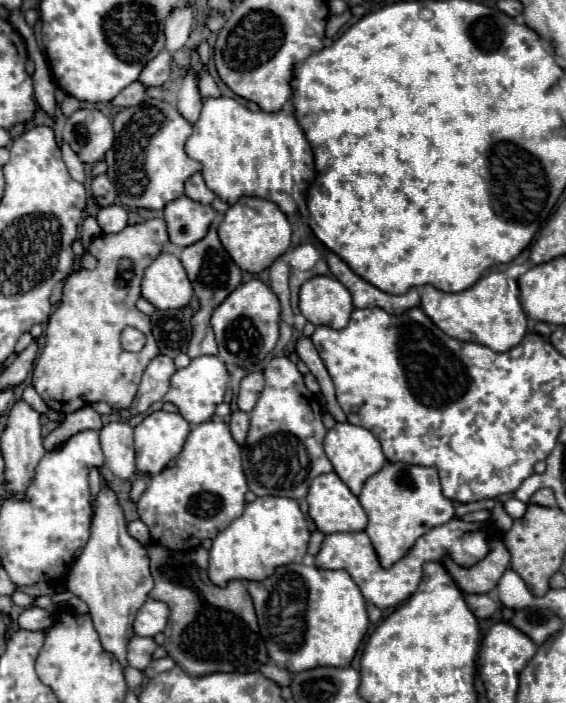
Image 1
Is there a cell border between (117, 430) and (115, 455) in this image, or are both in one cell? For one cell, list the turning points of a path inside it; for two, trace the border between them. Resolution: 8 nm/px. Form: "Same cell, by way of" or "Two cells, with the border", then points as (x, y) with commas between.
Same cell, by way of (115, 443)

